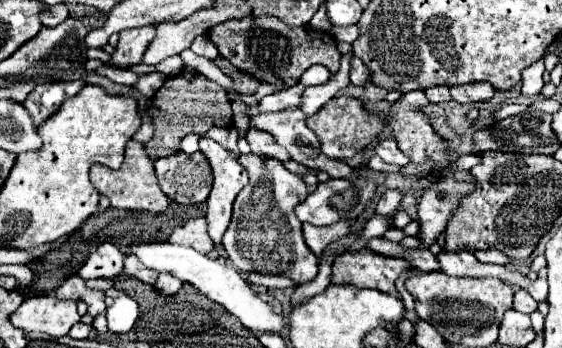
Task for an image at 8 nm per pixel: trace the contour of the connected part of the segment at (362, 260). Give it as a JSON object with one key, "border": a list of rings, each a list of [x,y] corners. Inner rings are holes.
{"border":[[[364,248],[364,250],[360,250],[360,252],[344,252],[342,258],[336,258],[336,260],[334,260],[334,266],[332,266],[332,282],[334,282],[334,284],[350,282],[350,284],[354,284],[354,286],[358,286],[358,288],[376,288],[376,290],[386,292],[386,294],[396,294],[396,296],[400,298],[400,294],[398,294],[398,290],[396,290],[396,280],[398,280],[402,274],[412,274],[412,272],[414,272],[414,266],[412,266],[410,262],[406,262],[404,258],[380,256],[380,254]]]}

